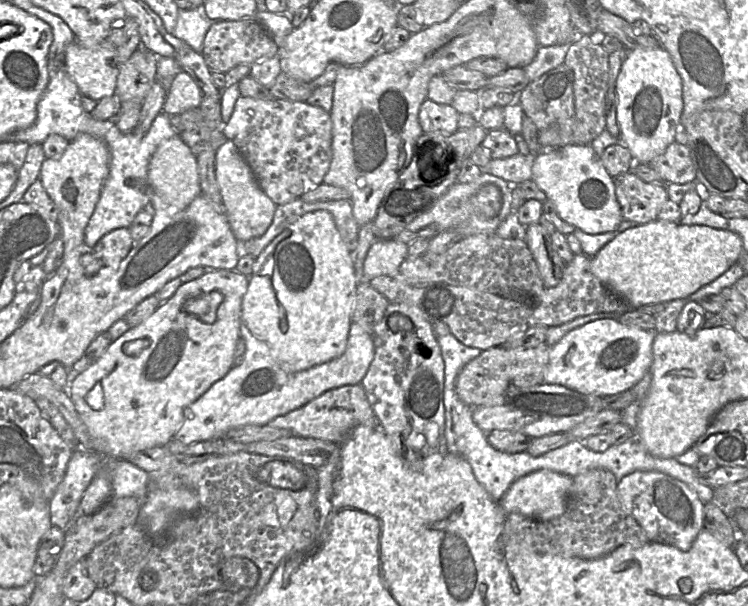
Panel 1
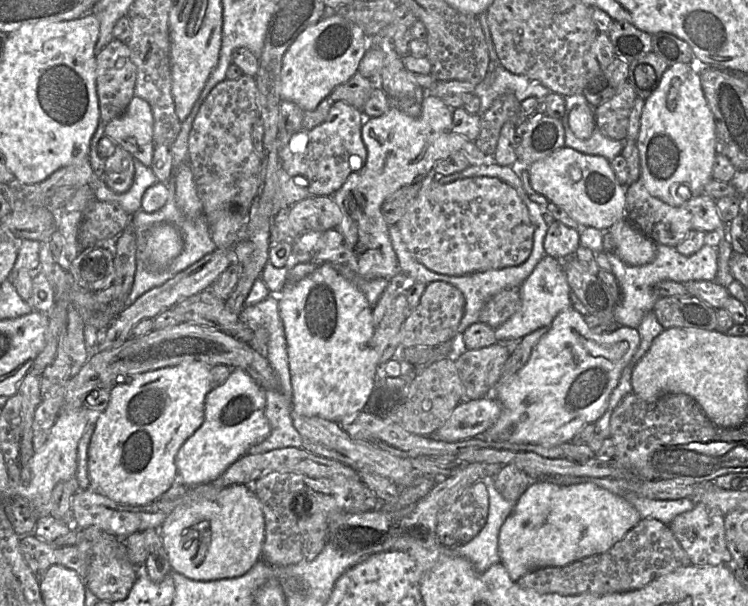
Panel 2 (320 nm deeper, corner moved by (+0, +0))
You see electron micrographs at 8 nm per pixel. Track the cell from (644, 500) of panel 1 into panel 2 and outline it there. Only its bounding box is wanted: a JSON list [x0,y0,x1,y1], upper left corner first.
[668,503,732,569]

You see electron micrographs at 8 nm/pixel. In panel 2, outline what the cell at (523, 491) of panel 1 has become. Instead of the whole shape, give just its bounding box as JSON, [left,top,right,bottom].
[499,481,641,581]

